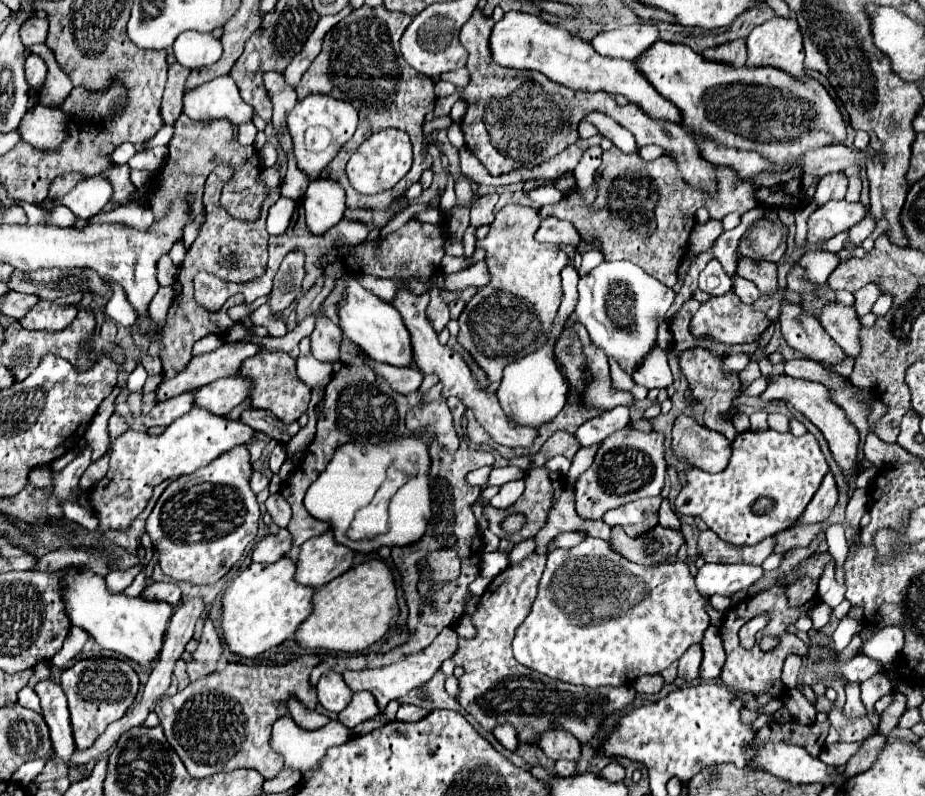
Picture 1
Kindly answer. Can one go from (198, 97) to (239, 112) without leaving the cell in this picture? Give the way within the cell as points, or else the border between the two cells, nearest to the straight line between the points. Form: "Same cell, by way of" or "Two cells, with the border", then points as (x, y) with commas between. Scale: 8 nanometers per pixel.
Same cell, by way of (218, 97)

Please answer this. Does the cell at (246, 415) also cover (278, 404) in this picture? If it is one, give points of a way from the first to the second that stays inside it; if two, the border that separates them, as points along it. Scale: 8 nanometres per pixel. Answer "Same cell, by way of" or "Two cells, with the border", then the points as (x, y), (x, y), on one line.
Two cells, with the border (250, 409), (270, 410), (283, 424), (286, 425), (292, 424), (293, 422), (297, 421)

